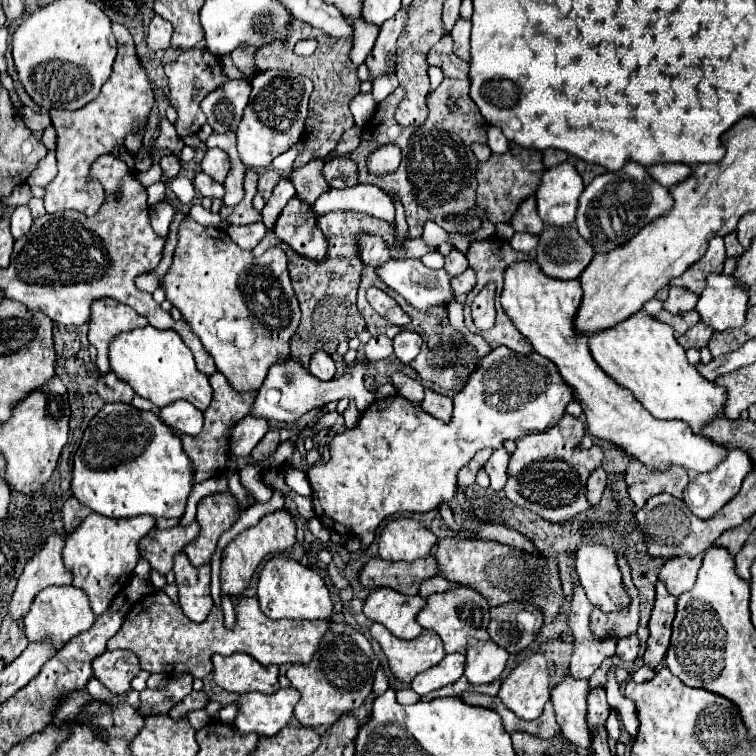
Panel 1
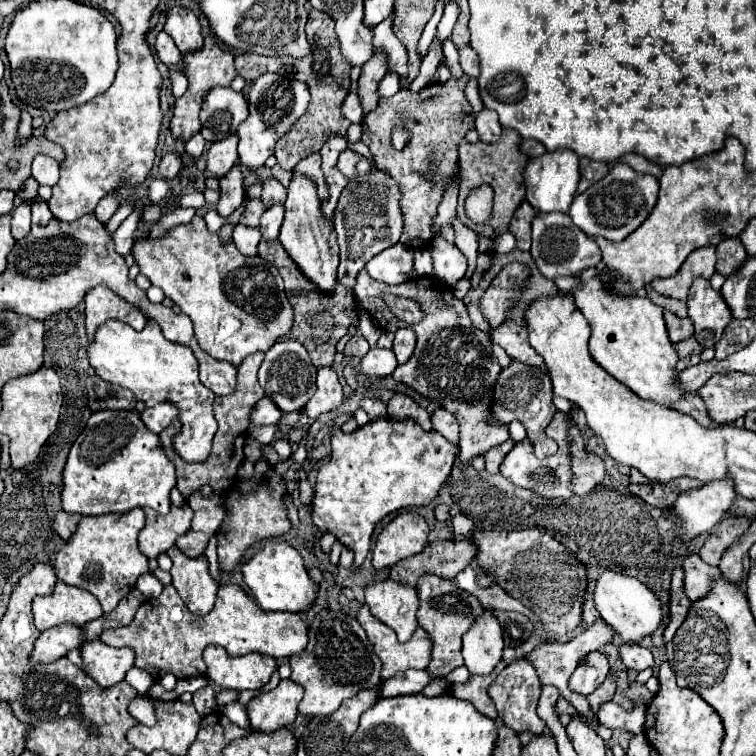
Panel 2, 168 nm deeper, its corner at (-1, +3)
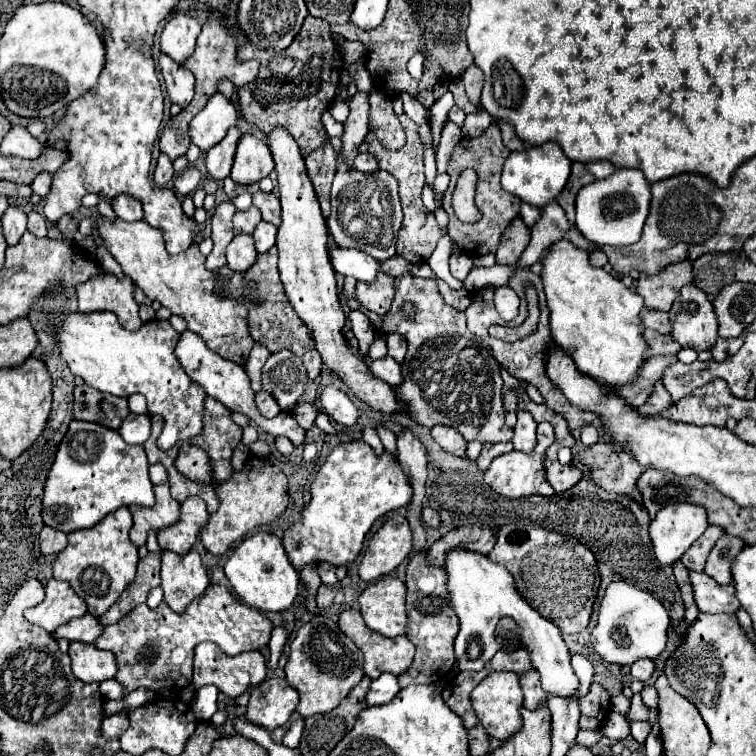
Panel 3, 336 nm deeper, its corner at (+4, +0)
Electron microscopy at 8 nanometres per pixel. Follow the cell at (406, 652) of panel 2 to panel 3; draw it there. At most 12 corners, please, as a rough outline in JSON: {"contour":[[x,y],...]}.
{"contour":[[355,608],[339,616],[341,630],[361,648],[369,678],[405,672],[415,646],[403,634],[381,636]]}

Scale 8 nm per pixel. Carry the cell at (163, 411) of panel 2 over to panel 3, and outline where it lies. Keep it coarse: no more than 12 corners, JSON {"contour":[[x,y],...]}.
{"contour":[[129,414],[119,434],[127,444],[145,444],[151,434],[147,414]]}

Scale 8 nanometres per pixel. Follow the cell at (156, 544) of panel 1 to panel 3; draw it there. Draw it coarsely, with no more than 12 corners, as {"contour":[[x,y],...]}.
{"contour":[[169,484],[155,486],[155,506],[131,506],[131,542],[141,548],[149,530],[179,520]]}

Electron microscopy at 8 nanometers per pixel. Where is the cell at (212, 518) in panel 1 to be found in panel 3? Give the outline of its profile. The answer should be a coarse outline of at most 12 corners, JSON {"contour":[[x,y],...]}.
{"contour":[[199,496],[181,504],[175,526],[157,532],[163,550],[187,554],[209,512]]}

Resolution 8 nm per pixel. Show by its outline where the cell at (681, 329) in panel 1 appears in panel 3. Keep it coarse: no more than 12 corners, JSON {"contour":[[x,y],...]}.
{"contour":[[645,330],[647,358],[677,354],[681,344],[671,334]]}

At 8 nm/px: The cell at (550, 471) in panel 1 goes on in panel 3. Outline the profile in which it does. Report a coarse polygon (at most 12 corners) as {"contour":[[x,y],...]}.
{"contour":[[541,422],[533,454],[497,456],[485,482],[507,498],[553,496],[545,450],[553,426]]}

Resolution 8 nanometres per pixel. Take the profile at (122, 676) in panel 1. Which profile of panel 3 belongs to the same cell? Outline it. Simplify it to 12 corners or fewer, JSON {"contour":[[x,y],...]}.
{"contour":[[71,642],[73,674],[103,682],[117,674],[115,656]]}

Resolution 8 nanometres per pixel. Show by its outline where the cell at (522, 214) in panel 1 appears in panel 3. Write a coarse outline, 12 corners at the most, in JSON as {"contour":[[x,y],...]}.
{"contour":[[515,218],[501,236],[497,264],[515,264],[529,228]]}

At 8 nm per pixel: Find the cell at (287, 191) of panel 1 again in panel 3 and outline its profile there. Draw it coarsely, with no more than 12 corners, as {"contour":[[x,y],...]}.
{"contour":[[261,220],[253,232],[257,252],[275,246],[277,226]]}

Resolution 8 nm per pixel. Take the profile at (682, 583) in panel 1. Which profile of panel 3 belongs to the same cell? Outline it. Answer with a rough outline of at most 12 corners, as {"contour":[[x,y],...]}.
{"contour":[[689,572],[701,612],[735,614],[735,588],[705,572]]}

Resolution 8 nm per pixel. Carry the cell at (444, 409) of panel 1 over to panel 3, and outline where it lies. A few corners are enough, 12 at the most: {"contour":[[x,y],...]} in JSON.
{"contour":[[435,426],[431,436],[441,448],[465,456],[465,440],[451,426]]}

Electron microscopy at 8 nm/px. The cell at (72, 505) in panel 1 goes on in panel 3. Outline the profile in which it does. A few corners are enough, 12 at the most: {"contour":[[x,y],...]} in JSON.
{"contour":[[43,528],[43,554],[59,554],[67,546],[67,534]]}

